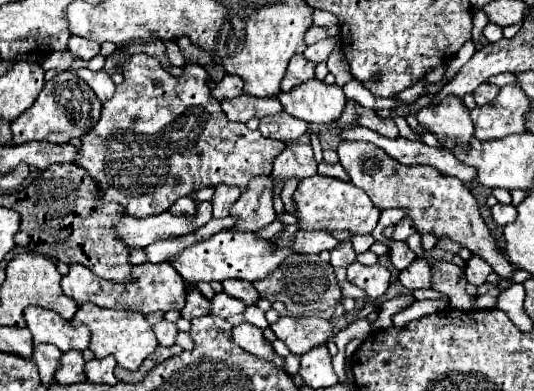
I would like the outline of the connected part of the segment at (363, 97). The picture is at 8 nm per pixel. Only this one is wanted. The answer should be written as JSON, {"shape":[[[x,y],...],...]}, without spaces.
{"shape":[[[352,79],[343,86],[343,92],[346,98],[357,101],[361,106],[376,109],[394,109],[398,103],[394,103],[392,98],[375,97],[366,89],[360,81]]]}

